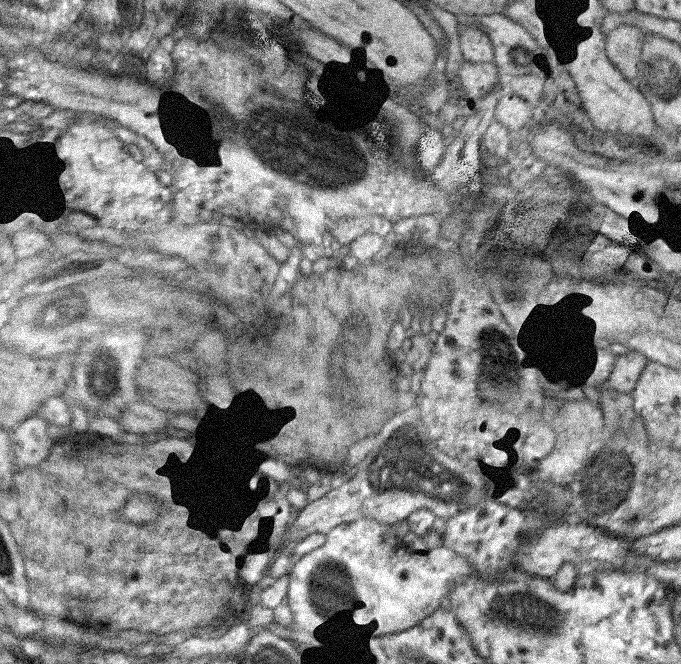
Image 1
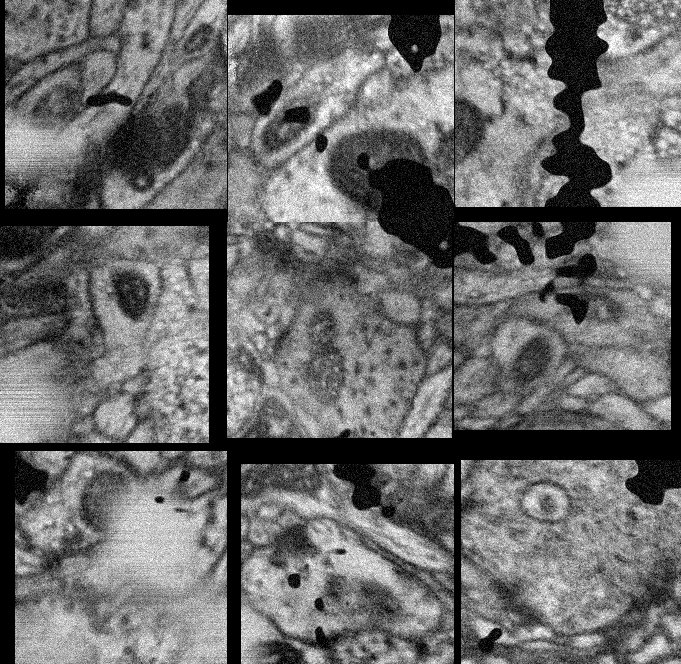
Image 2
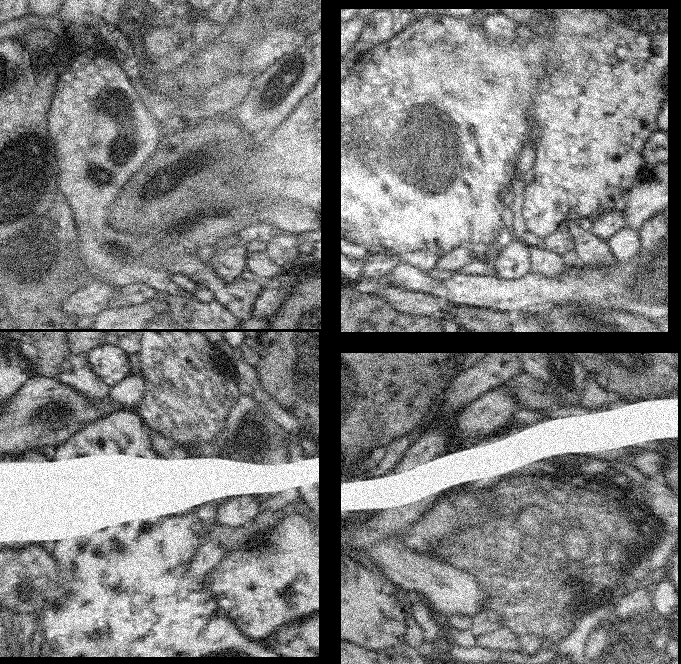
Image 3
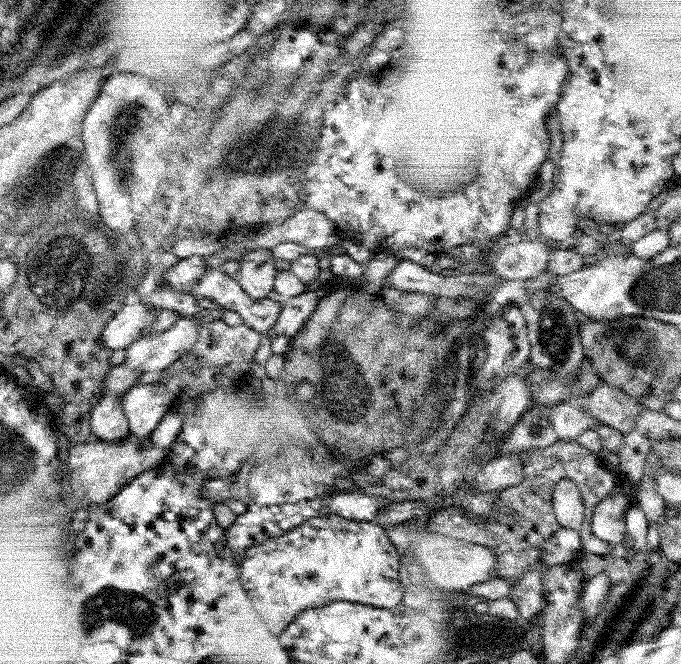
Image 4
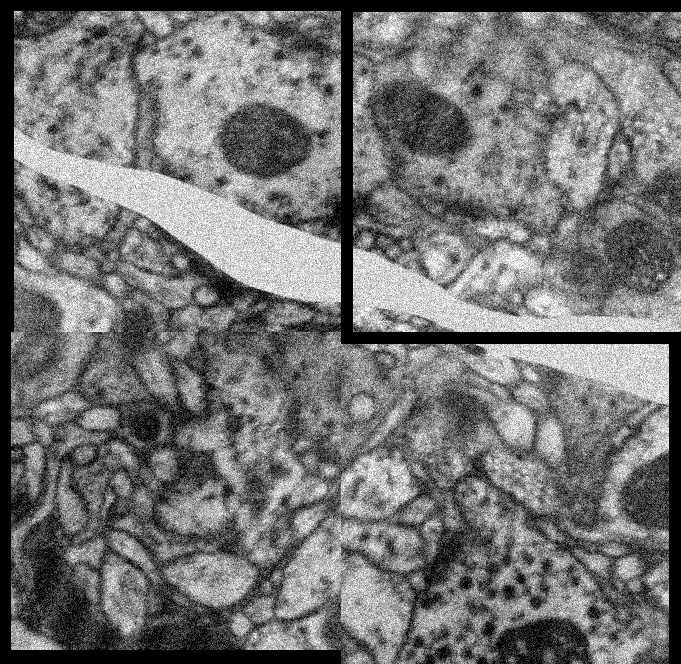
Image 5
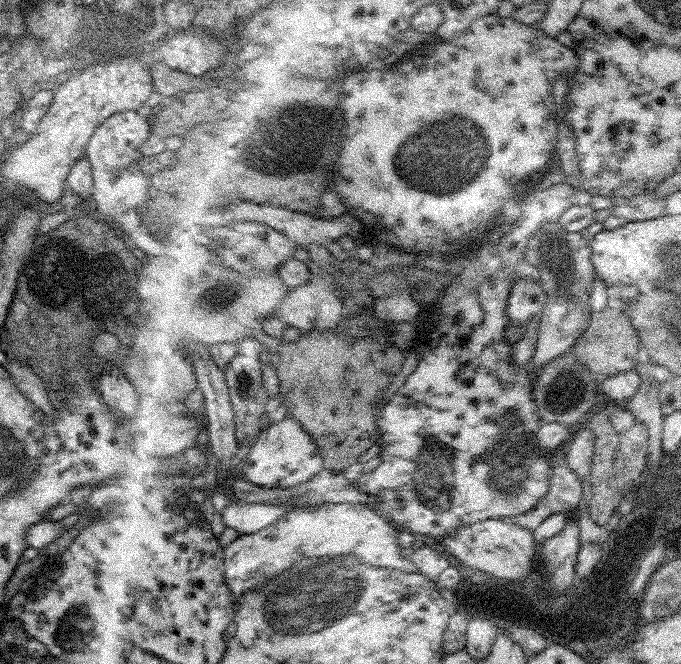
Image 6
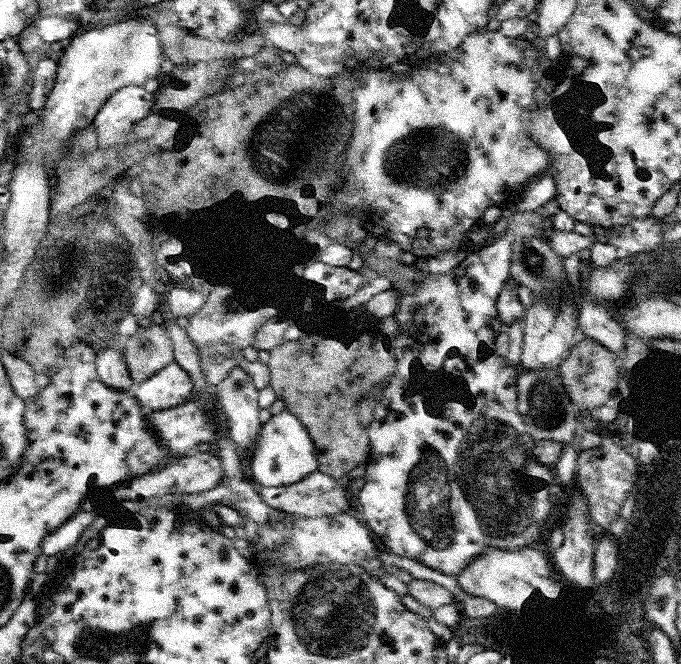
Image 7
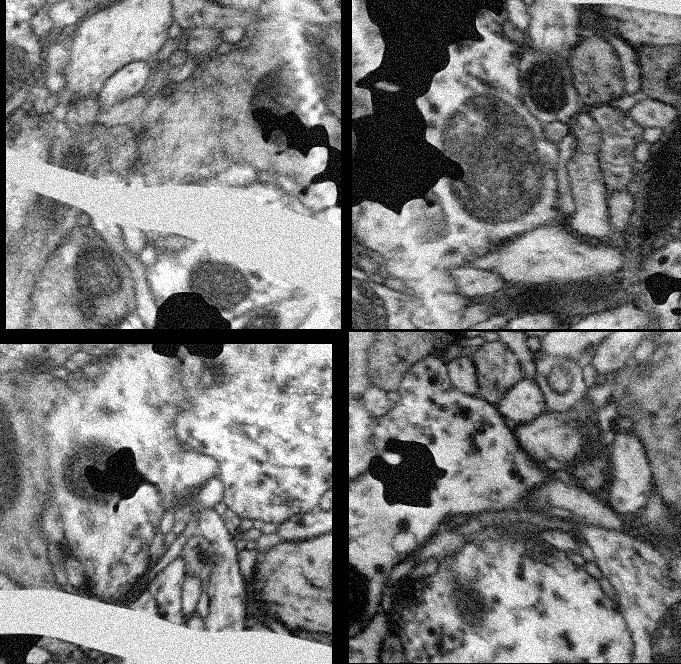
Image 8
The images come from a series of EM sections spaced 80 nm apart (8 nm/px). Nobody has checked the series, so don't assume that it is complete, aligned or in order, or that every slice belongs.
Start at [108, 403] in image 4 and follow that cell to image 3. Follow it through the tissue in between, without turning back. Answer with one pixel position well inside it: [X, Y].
[77, 374]

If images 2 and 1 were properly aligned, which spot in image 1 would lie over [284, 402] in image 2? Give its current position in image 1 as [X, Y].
[390, 428]

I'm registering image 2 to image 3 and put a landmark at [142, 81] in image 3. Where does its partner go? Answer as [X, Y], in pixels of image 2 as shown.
[193, 75]

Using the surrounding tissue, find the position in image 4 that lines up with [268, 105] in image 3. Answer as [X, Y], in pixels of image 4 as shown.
[294, 118]

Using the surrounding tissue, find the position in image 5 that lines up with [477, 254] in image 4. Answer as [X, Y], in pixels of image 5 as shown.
[208, 290]

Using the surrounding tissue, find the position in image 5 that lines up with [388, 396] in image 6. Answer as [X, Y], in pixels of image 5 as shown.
[304, 389]

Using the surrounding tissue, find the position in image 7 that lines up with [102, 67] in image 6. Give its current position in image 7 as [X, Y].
[101, 35]

